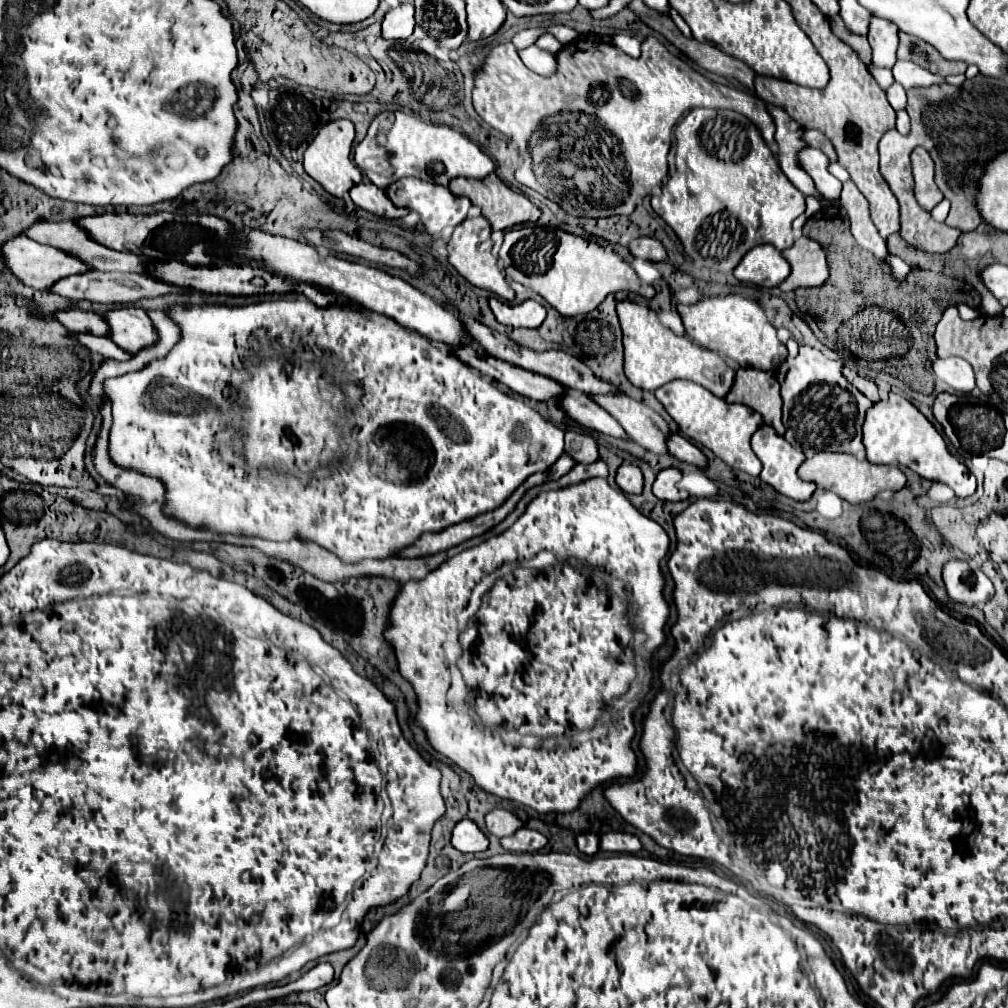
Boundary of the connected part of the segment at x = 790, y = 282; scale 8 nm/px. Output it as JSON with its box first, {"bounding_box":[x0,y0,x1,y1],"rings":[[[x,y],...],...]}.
{"bounding_box":[780,235,830,291],"rings":[[[806,235],[798,237],[792,247],[782,251],[782,255],[792,267],[788,279],[780,283],[782,291],[794,291],[798,287],[818,287],[830,275],[822,245]]]}

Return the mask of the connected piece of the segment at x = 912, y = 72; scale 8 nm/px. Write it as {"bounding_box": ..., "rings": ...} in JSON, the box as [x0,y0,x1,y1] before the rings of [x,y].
{"bounding_box":[892,61,944,89],"rings":[[[898,61],[898,65],[892,71],[894,71],[894,79],[900,85],[904,85],[906,89],[910,89],[910,87],[930,87],[930,85],[944,81],[942,77],[938,77],[938,75],[930,73],[928,69],[922,69],[920,65],[910,63],[910,61]]]}

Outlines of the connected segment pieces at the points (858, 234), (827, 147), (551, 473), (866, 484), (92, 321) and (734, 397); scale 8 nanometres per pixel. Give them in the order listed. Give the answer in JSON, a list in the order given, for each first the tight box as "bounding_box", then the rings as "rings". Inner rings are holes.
[{"bounding_box":[840,180,888,259],"rings":[[[851,180],[843,183],[840,205],[846,209],[850,217],[852,235],[856,243],[862,249],[874,253],[878,259],[886,259],[888,249],[870,217],[868,201]]]},{"bounding_box":[804,131,838,161],"rings":[[[806,131],[804,133],[804,139],[810,143],[810,145],[814,145],[814,147],[820,147],[828,157],[830,157],[830,161],[838,161],[838,155],[836,155],[836,151],[834,151],[834,145],[830,143],[830,139],[822,133],[822,131]]]},{"bounding_box":[548,453,574,479],"rings":[[[564,453],[564,455],[548,469],[548,479],[560,479],[560,477],[566,475],[572,467],[574,467],[574,459]]]},{"bounding_box":[798,453,906,503],"rings":[[[816,453],[812,459],[806,459],[800,465],[798,475],[804,481],[812,481],[822,489],[834,491],[848,503],[866,503],[884,489],[900,491],[906,485],[906,475],[900,471],[898,465],[872,465],[870,461],[860,461],[850,453]]]},{"bounding_box":[52,309,108,335],"rings":[[[66,309],[56,311],[52,317],[62,323],[68,331],[74,333],[90,333],[90,335],[108,335],[108,323],[102,315],[92,311],[80,311],[80,309]]]},{"bounding_box":[726,367,784,435],"rings":[[[752,367],[738,369],[726,401],[752,407],[764,417],[766,425],[774,427],[778,435],[784,435],[782,397],[774,371],[760,371]]]}]

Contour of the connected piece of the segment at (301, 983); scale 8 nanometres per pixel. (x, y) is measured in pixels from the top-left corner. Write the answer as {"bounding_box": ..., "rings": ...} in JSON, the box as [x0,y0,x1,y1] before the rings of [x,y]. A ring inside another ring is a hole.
{"bounding_box":[266,963,334,1003],"rings":[[[318,963],[316,967],[312,967],[308,973],[304,973],[297,981],[279,986],[278,994],[274,996],[273,987],[266,990],[266,1003],[275,1001],[277,998],[290,995],[291,993],[300,993],[303,991],[314,991],[320,989],[328,983],[332,983],[334,979],[334,967],[330,963]]]}

